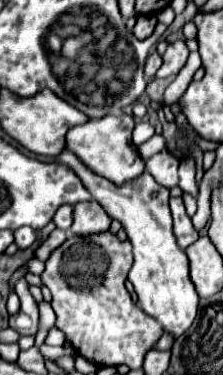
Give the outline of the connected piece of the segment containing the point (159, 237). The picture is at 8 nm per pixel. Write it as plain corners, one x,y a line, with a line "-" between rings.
64,151
58,161
70,165
92,197
102,205
102,209
124,225
134,247
134,265
128,279
138,295
138,305
146,315
154,317
162,325
164,333
170,333
174,339
178,339
184,331
190,329
198,315
198,293
188,275
188,257
178,247
172,233
172,217
168,207
170,191
160,187
160,183
156,183
150,173
144,173
142,177
118,187
112,181
92,173
70,151

